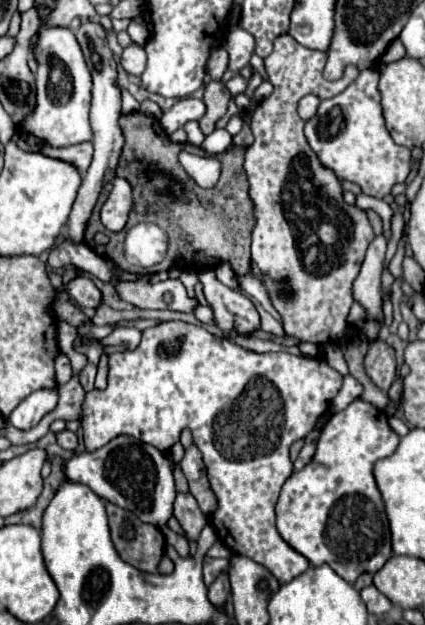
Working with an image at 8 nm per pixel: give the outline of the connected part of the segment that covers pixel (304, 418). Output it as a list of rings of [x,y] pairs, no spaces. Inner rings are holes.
[[[167,321],[155,328],[147,328],[137,350],[109,356],[107,388],[87,392],[83,400],[83,444],[87,452],[93,452],[105,446],[109,440],[127,434],[167,454],[171,446],[179,442],[183,428],[189,428],[195,438],[195,446],[203,454],[209,484],[217,496],[217,508],[211,514],[211,524],[215,526],[219,540],[235,554],[247,556],[265,566],[281,584],[285,584],[311,568],[309,560],[293,550],[281,538],[275,526],[275,506],[279,492],[285,480],[293,474],[289,446],[313,430],[315,420],[329,410],[331,400],[341,390],[341,382],[343,376],[323,358],[291,356],[285,352],[257,354],[233,344],[227,338],[209,334],[203,326]],[[177,336],[185,338],[179,354],[161,356],[159,344],[173,348]]]

